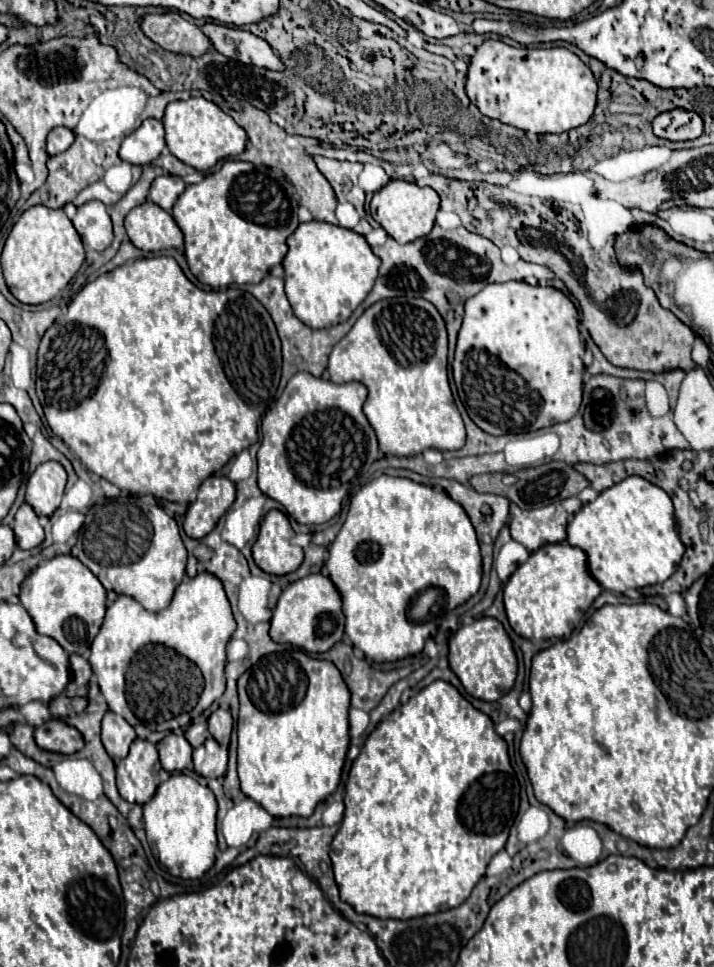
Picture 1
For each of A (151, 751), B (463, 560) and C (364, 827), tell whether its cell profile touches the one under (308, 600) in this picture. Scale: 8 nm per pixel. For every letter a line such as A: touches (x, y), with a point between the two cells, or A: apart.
A: apart
B: touches (341, 602)
C: apart

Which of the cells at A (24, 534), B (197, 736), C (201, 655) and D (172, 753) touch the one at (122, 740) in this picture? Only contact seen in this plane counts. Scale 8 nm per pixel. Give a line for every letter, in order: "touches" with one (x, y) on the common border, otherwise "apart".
A: apart
B: apart
C: touches (122, 716)
D: apart

